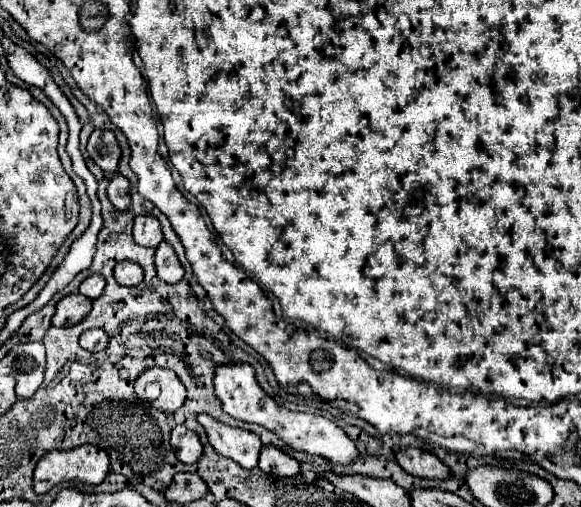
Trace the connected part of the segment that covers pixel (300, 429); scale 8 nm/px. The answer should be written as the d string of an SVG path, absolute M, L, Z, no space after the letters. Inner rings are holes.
M226 364L218 366L216 376L214 376L214 386L216 386L216 396L222 402L224 412L228 412L232 418L250 422L250 424L260 424L274 434L278 434L292 450L306 452L310 456L320 456L332 466L350 466L358 462L360 452L356 450L356 444L346 436L346 432L336 426L332 420L320 416L320 414L304 414L304 412L292 412L284 406L278 406L256 382L254 378L254 368L248 364Z

